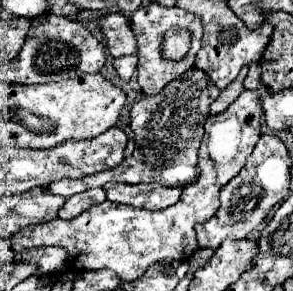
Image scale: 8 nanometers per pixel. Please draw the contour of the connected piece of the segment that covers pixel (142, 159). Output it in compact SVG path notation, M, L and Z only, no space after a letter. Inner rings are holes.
M192 68L184 76L170 82L160 94L156 96L142 96L130 110L130 120L136 120L136 150L130 158L112 170L84 176L78 180L60 180L50 184L52 194L60 194L70 198L78 192L88 188L104 186L108 182L124 182L124 184L150 184L158 182L168 188L182 188L196 182L196 162L198 162L198 148L204 134L204 122L210 116L210 104L218 98L220 90L208 82L204 72Z

